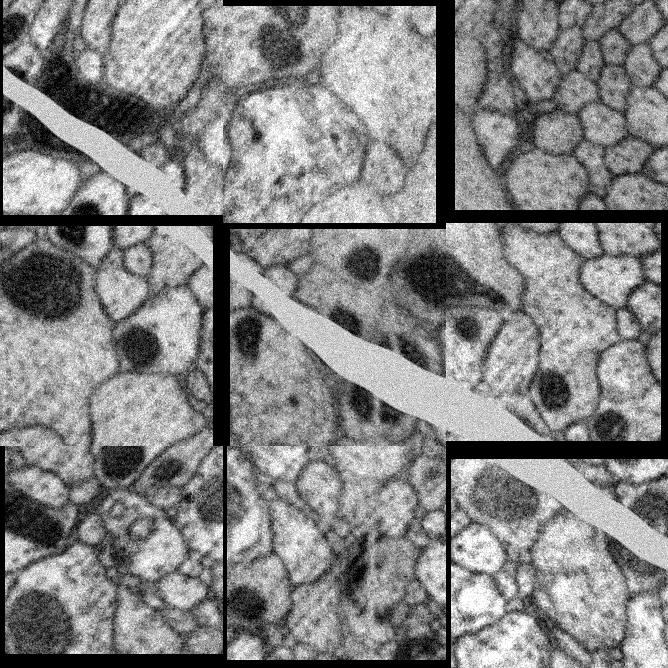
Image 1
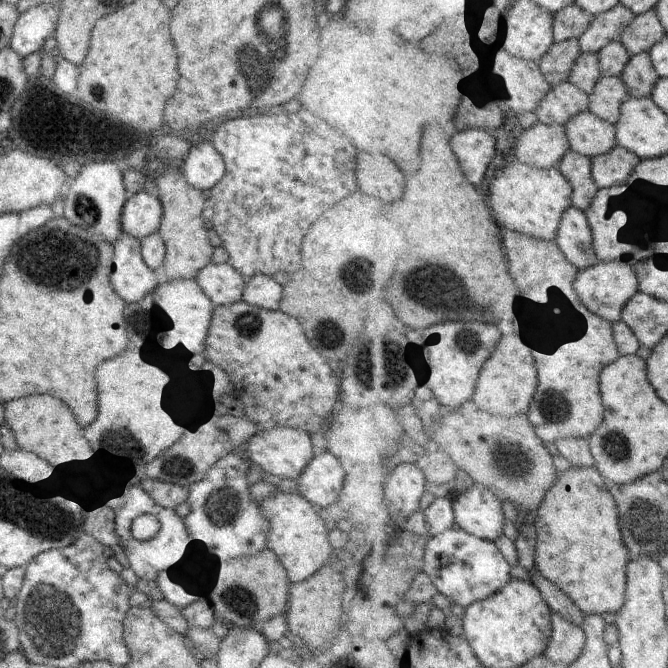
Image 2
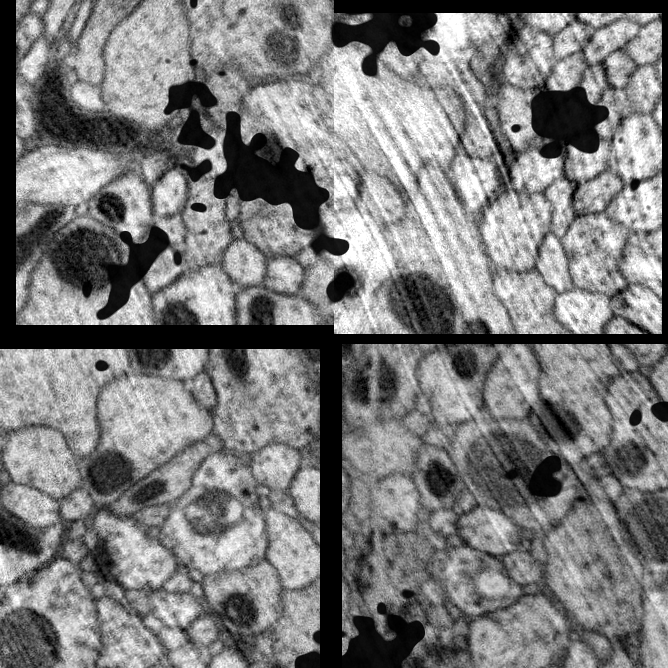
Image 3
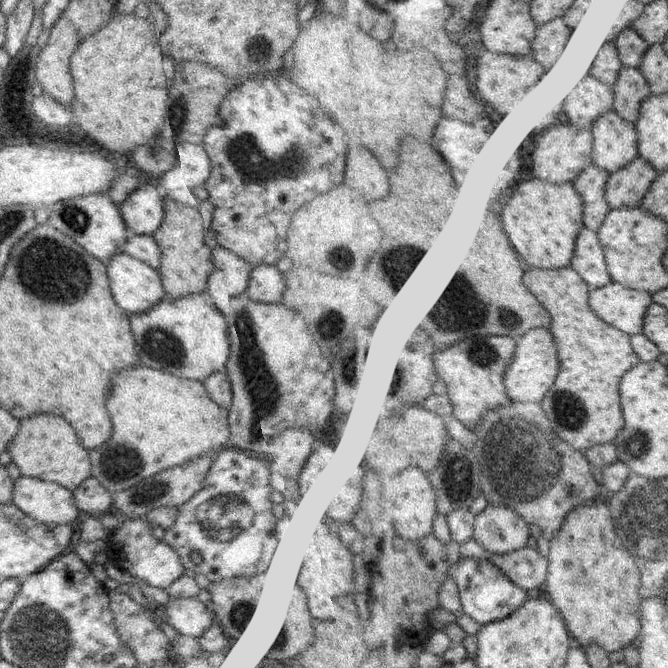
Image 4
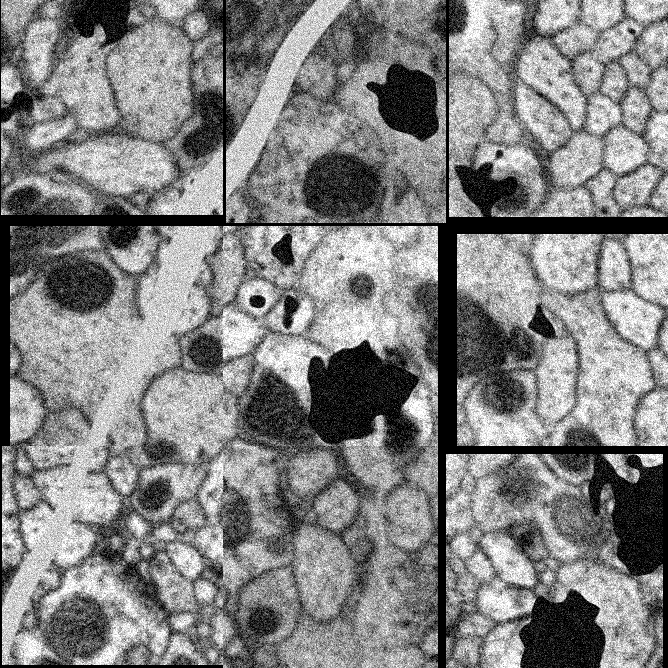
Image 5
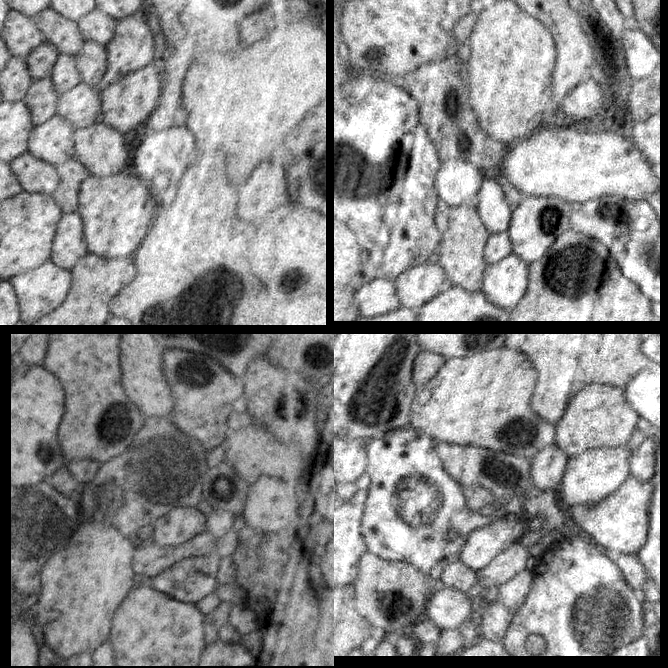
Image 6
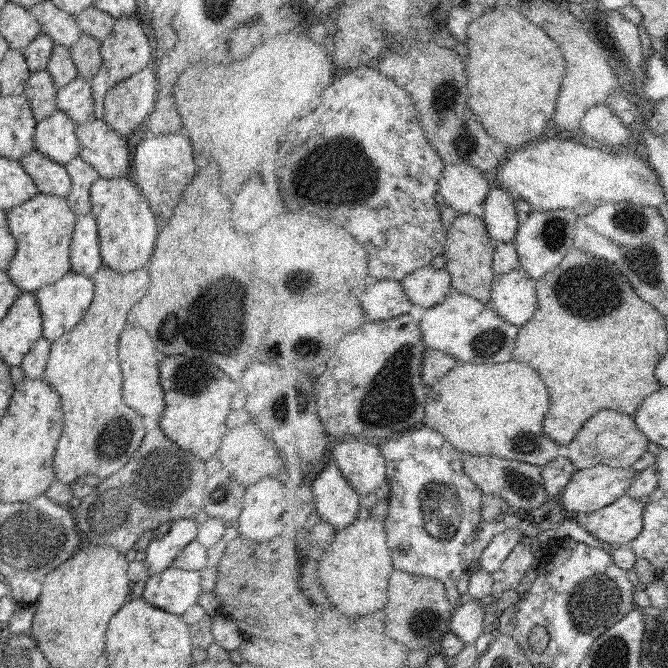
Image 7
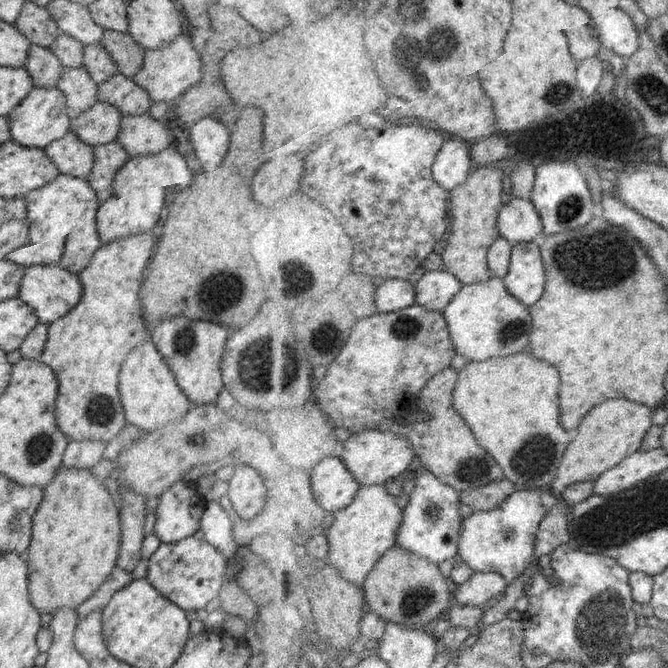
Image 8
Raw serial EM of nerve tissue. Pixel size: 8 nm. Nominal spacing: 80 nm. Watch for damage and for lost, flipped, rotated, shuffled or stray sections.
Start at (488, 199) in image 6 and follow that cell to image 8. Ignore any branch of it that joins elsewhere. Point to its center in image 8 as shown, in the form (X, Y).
(518, 223)

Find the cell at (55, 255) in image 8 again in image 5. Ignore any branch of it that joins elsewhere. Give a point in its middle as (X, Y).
(660, 254)

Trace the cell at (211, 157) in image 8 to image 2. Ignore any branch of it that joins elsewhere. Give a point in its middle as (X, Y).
(477, 149)

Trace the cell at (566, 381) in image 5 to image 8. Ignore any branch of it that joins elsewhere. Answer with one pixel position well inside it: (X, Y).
(148, 401)

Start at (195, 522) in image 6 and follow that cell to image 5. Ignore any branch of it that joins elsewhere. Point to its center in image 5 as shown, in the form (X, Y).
(513, 564)

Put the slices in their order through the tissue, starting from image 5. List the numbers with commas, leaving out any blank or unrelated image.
5, 7, 6, 4, 3, 1, 2, 8

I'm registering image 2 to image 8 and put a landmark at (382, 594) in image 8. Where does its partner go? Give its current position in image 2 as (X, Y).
(271, 587)

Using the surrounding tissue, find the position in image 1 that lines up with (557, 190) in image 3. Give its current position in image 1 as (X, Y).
(588, 156)

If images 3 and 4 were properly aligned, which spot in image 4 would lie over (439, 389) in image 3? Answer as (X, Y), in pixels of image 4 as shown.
(455, 372)

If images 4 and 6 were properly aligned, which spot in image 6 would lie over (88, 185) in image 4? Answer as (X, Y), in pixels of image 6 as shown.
(544, 178)

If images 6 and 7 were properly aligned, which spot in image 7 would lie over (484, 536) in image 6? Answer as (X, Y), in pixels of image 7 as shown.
(502, 540)

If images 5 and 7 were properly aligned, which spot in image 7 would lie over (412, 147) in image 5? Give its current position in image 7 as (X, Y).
(248, 138)

